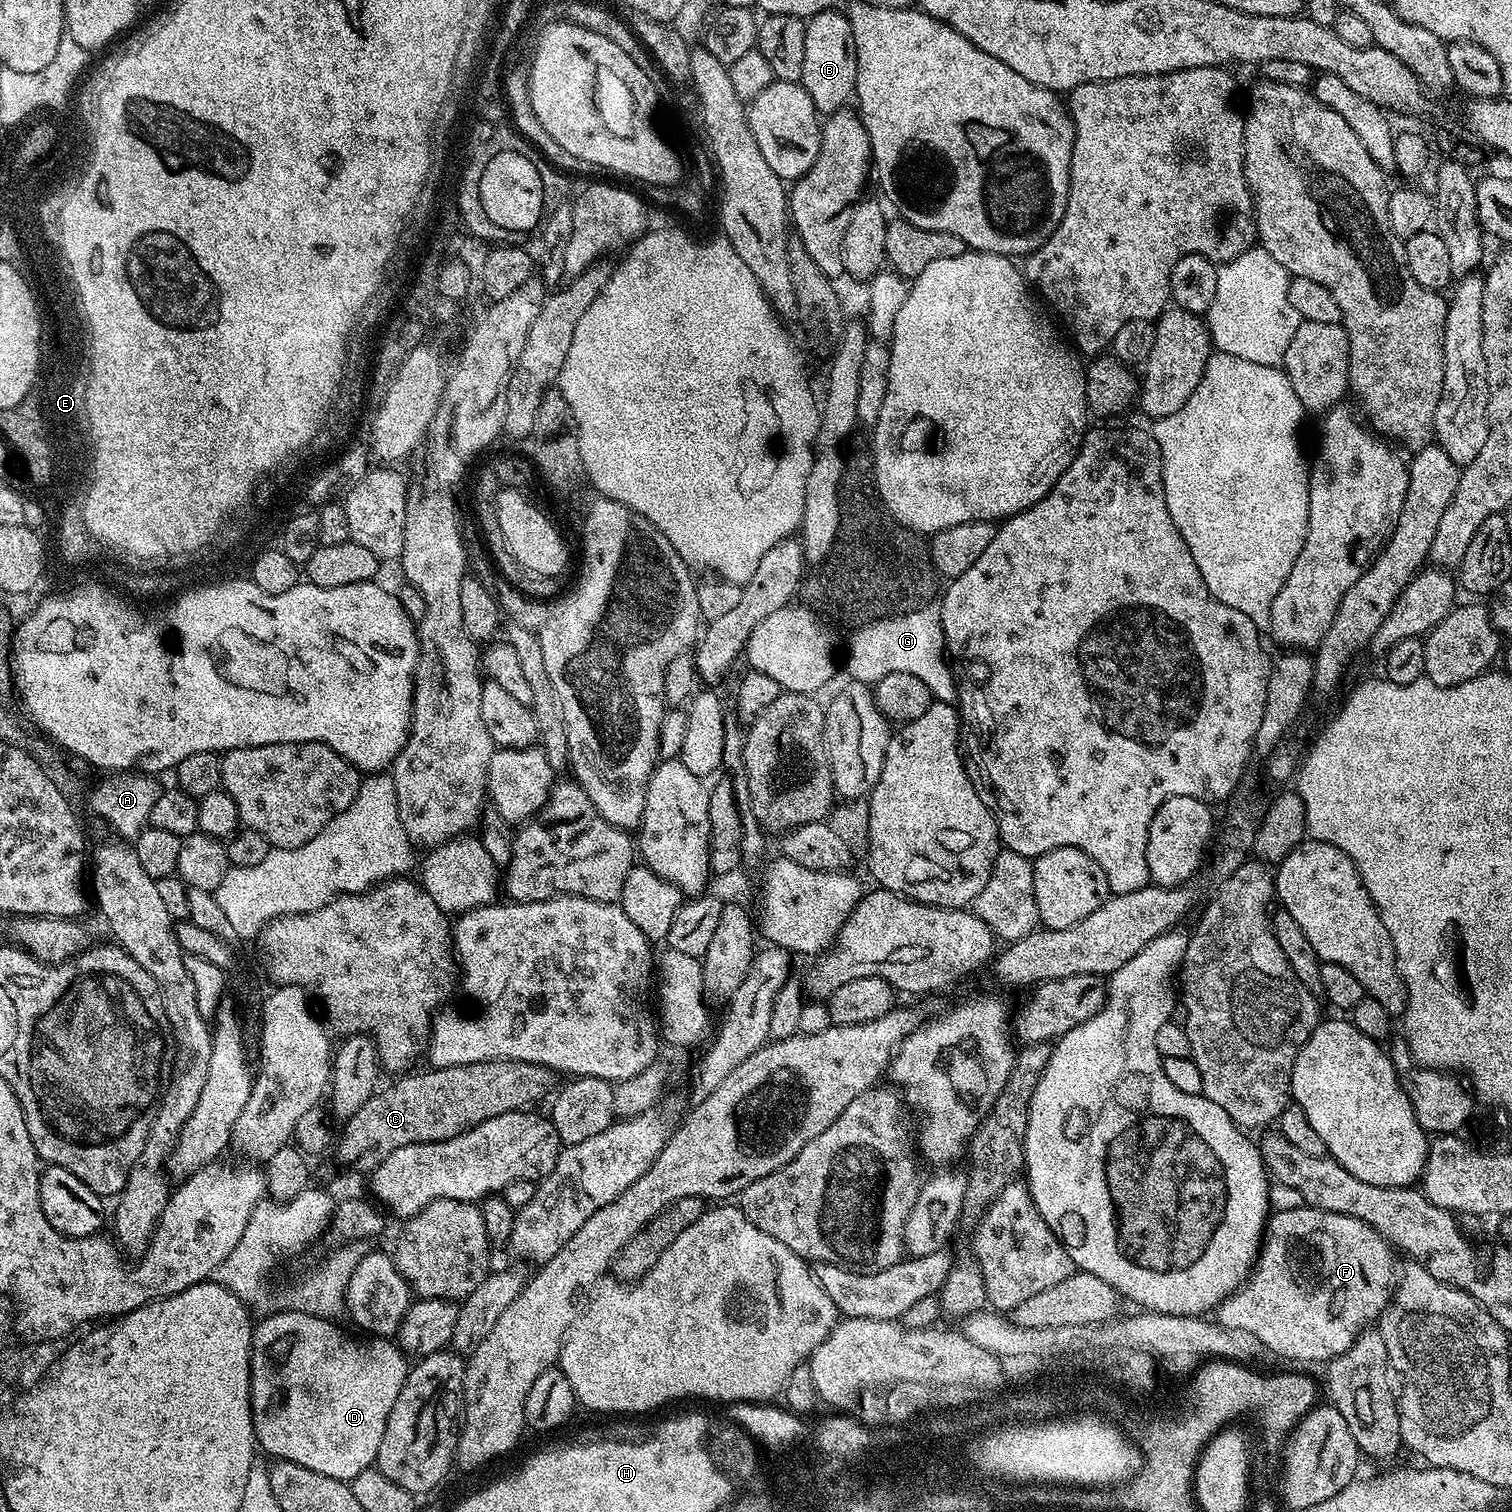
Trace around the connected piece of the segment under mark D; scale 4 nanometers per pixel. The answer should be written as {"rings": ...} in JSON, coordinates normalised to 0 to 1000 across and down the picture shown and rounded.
{"rings":[[[188,866],[188,868],[183,868],[181,870],[177,870],[175,874],[170,875],[167,880],[167,900],[165,901],[165,922],[167,923],[167,940],[168,940],[168,946],[169,946],[169,954],[173,958],[175,958],[183,966],[191,966],[192,967],[197,967],[197,970],[202,970],[202,972],[210,972],[210,975],[216,975],[216,978],[224,978],[228,980],[232,980],[235,976],[239,975],[239,972],[247,970],[249,968],[249,962],[250,962],[250,956],[253,954],[253,948],[255,948],[255,938],[258,938],[258,933],[261,933],[261,927],[263,925],[263,919],[266,919],[266,917],[270,911],[271,899],[269,896],[259,886],[257,885],[238,885],[241,886],[235,886],[233,884],[229,884],[226,879],[224,878],[224,875],[214,873],[210,870],[206,870],[200,867],[194,867]]]}

